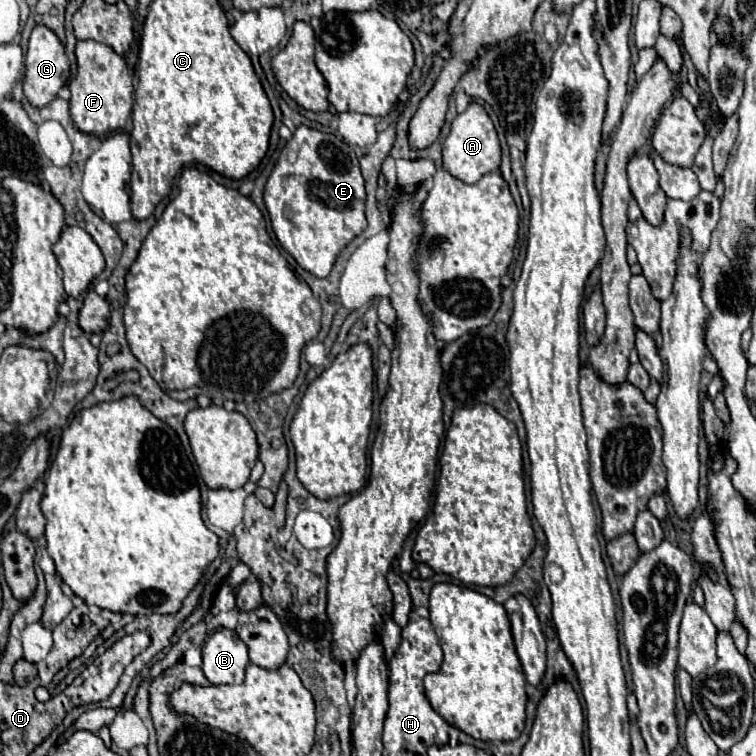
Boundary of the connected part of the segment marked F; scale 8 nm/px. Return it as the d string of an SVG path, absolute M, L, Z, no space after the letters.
M78 41L76 45L76 61L78 73L74 81L70 81L70 117L78 131L88 135L106 135L122 131L128 125L132 111L132 91L134 81L128 75L128 67L120 55L116 55L110 47L96 41Z

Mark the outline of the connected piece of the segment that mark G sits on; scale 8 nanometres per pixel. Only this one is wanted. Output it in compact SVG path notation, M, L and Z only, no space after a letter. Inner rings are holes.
M36 25L30 35L28 51L26 51L26 75L24 75L24 95L30 101L32 107L46 107L52 103L60 91L70 79L70 59L64 53L64 45L56 37L54 31L50 31L44 25Z

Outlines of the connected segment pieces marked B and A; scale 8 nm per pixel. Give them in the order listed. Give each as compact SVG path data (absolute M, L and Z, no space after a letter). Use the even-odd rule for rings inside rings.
M220 629L202 647L202 671L212 685L242 683L248 663L248 649L230 629Z
M470 103L468 109L460 115L456 115L456 119L452 121L450 127L450 135L446 137L444 145L442 145L442 157L444 157L444 167L458 177L464 183L476 183L482 175L492 173L500 167L500 141L498 141L498 133L494 129L492 119L488 117L488 113L484 111L482 105L478 103Z

